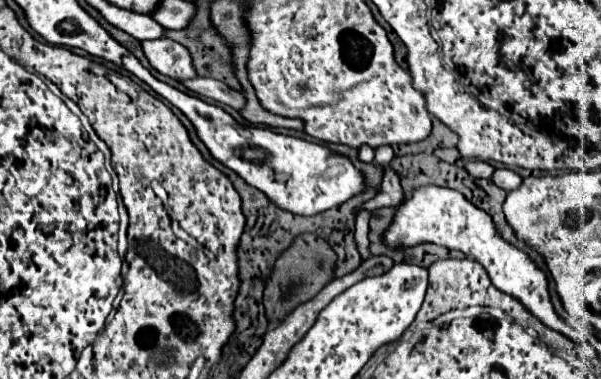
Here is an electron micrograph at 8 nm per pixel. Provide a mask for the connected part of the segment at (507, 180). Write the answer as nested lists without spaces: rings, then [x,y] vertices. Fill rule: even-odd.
[[[499,168],[493,172],[491,176],[491,182],[495,182],[499,188],[503,190],[511,190],[511,188],[517,188],[521,184],[521,176],[515,174],[513,170],[507,170],[507,168]]]

